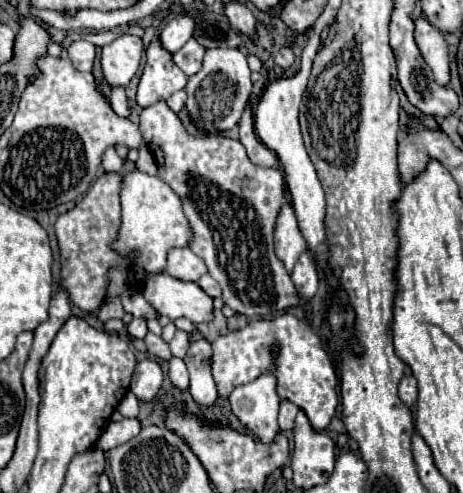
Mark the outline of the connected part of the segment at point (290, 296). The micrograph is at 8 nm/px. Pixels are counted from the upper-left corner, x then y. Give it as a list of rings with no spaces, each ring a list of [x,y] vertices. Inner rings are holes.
[[[165,101],[143,109],[139,117],[139,131],[157,161],[157,177],[181,197],[183,213],[191,227],[189,249],[205,261],[209,275],[221,285],[225,305],[245,317],[273,317],[275,313],[297,305],[301,301],[299,293],[295,291],[295,285],[273,247],[273,225],[279,207],[285,203],[285,181],[281,171],[255,167],[241,141],[223,135],[195,137],[187,133],[179,115],[173,113]]]

